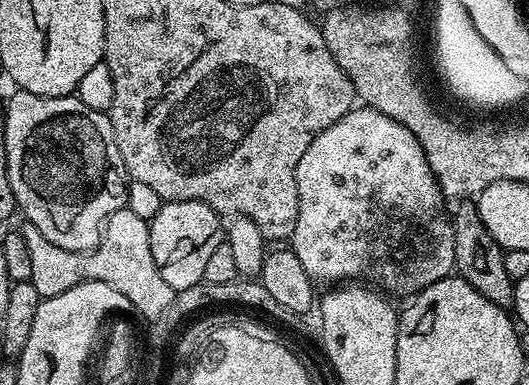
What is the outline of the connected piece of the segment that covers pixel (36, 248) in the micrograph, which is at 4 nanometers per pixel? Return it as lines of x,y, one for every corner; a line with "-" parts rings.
126,208
115,211
115,215
111,215
105,223
100,243
89,253
76,253
55,247
51,239
43,236
43,231
31,224
26,224
23,232
27,251
31,254
29,282
35,291
39,291
41,298
63,295
63,291
79,283
102,281
115,287
115,291
127,295
127,299
135,303
138,312
146,319
164,318
167,307
171,307
175,290
167,287
163,275
159,275
159,267
155,267
155,255
151,255
149,222
139,219
135,211

